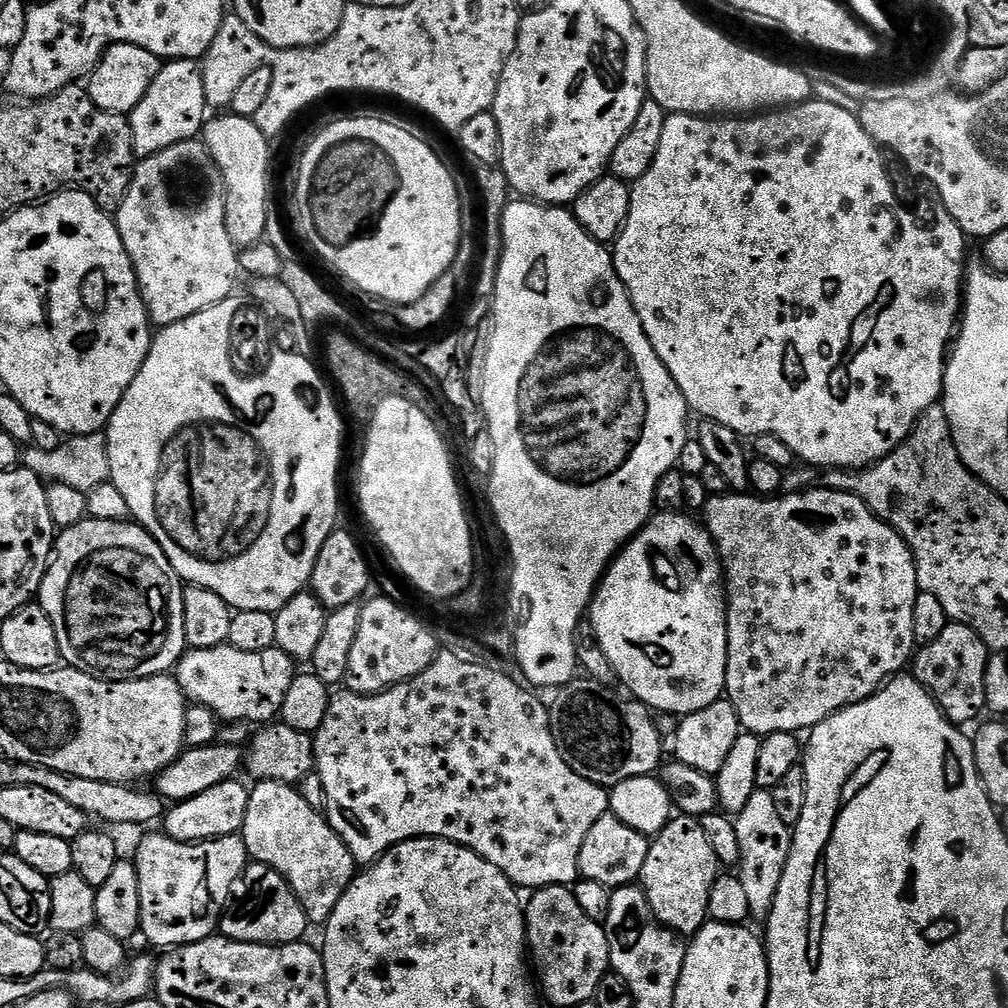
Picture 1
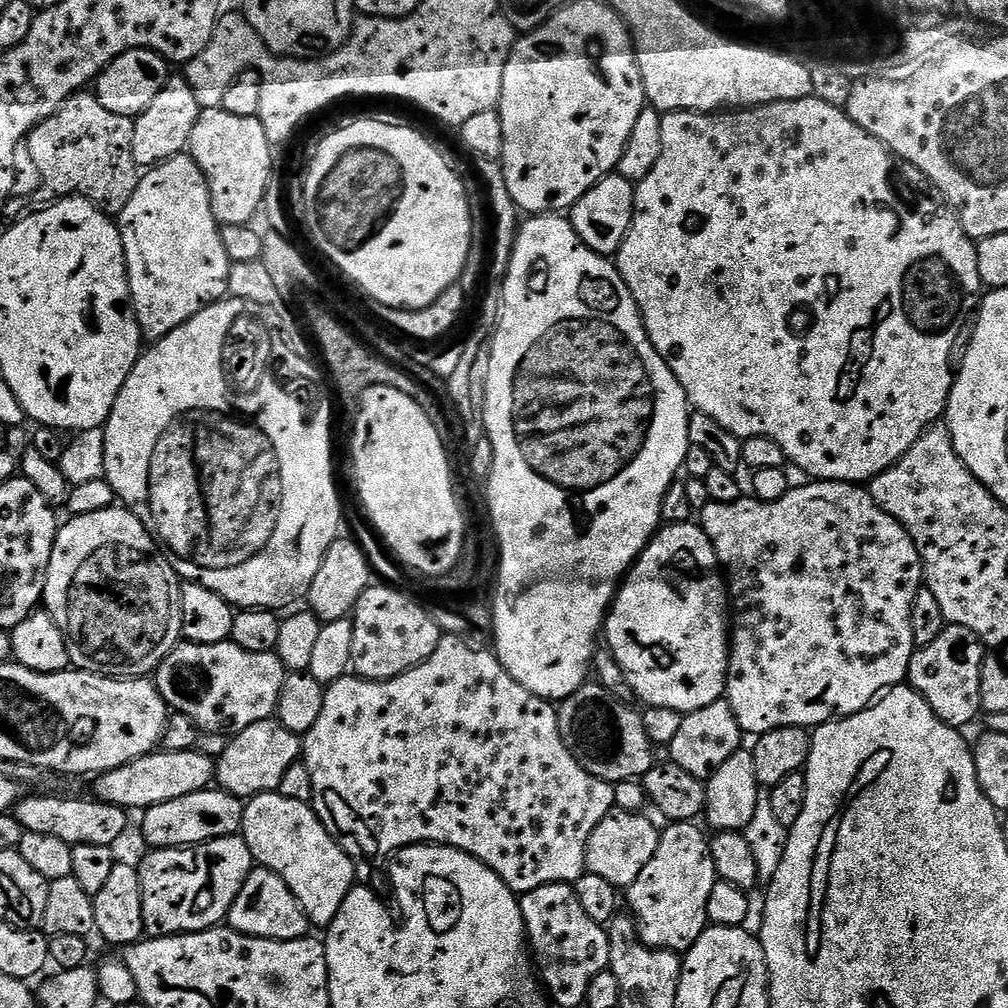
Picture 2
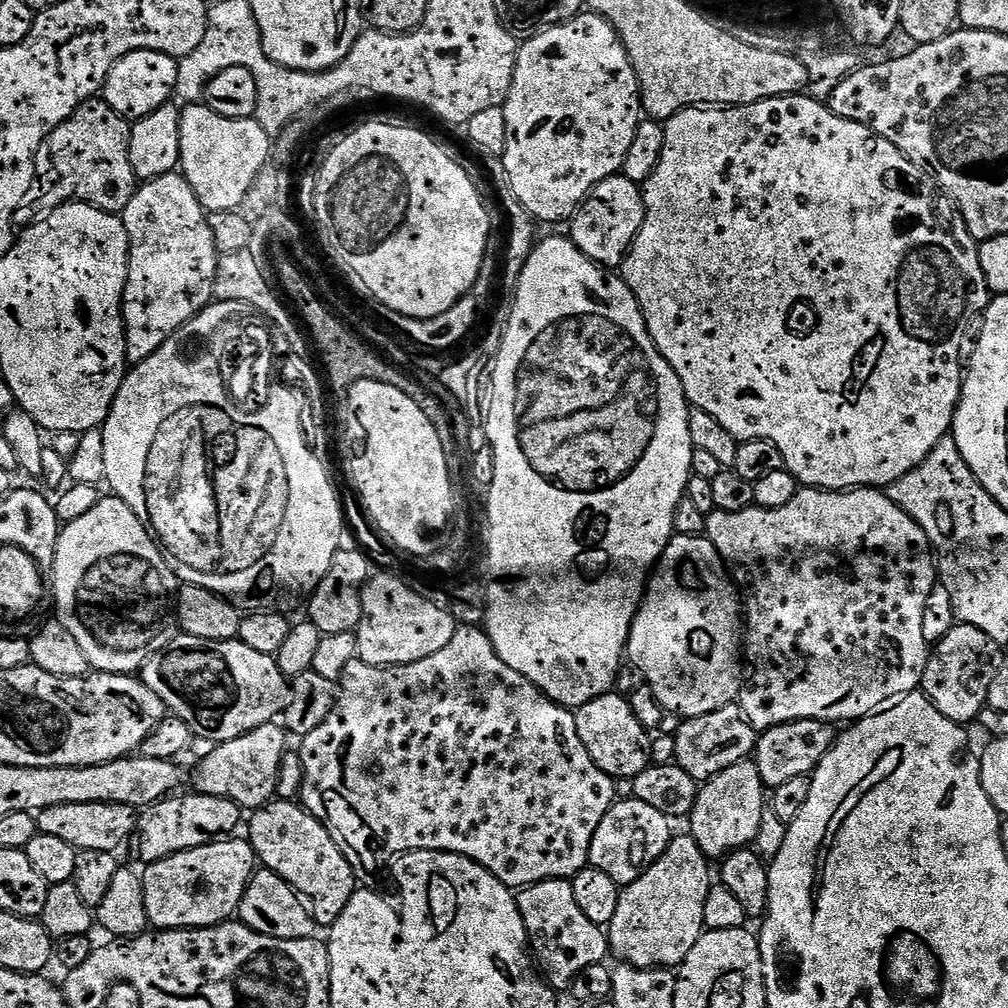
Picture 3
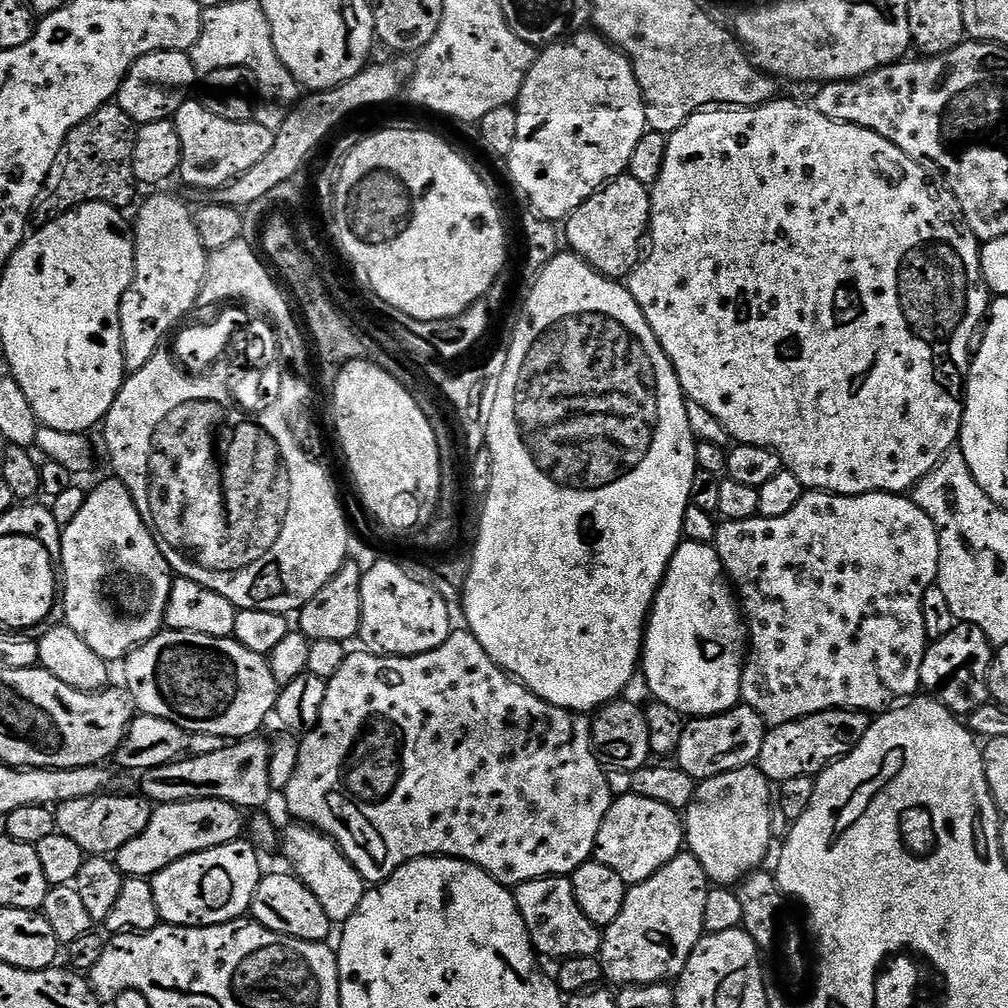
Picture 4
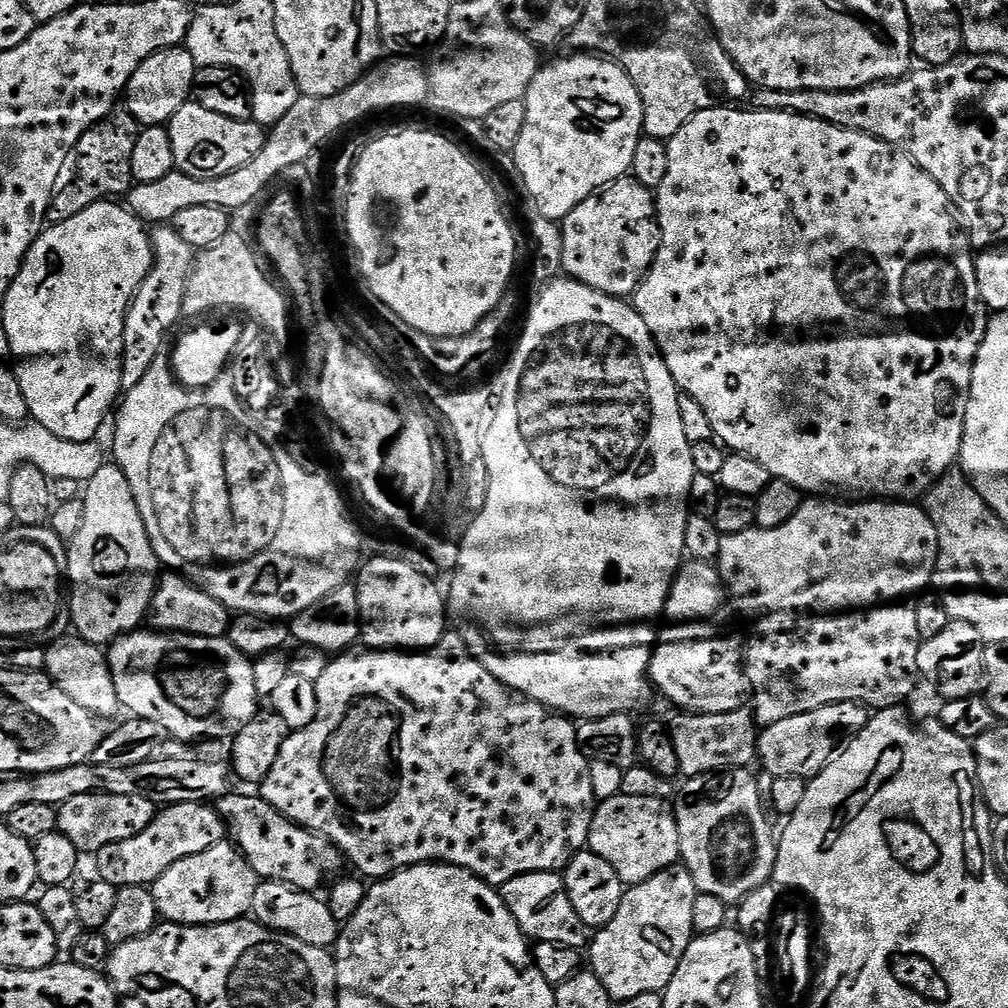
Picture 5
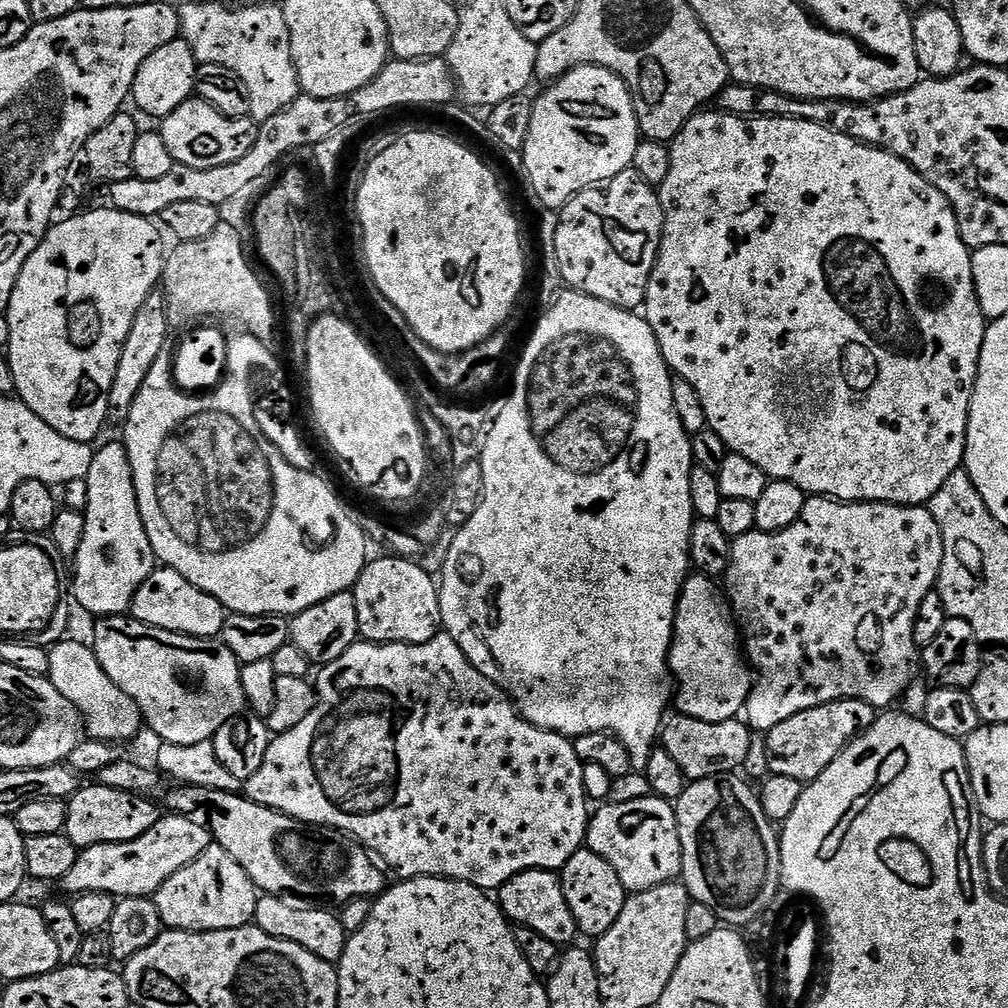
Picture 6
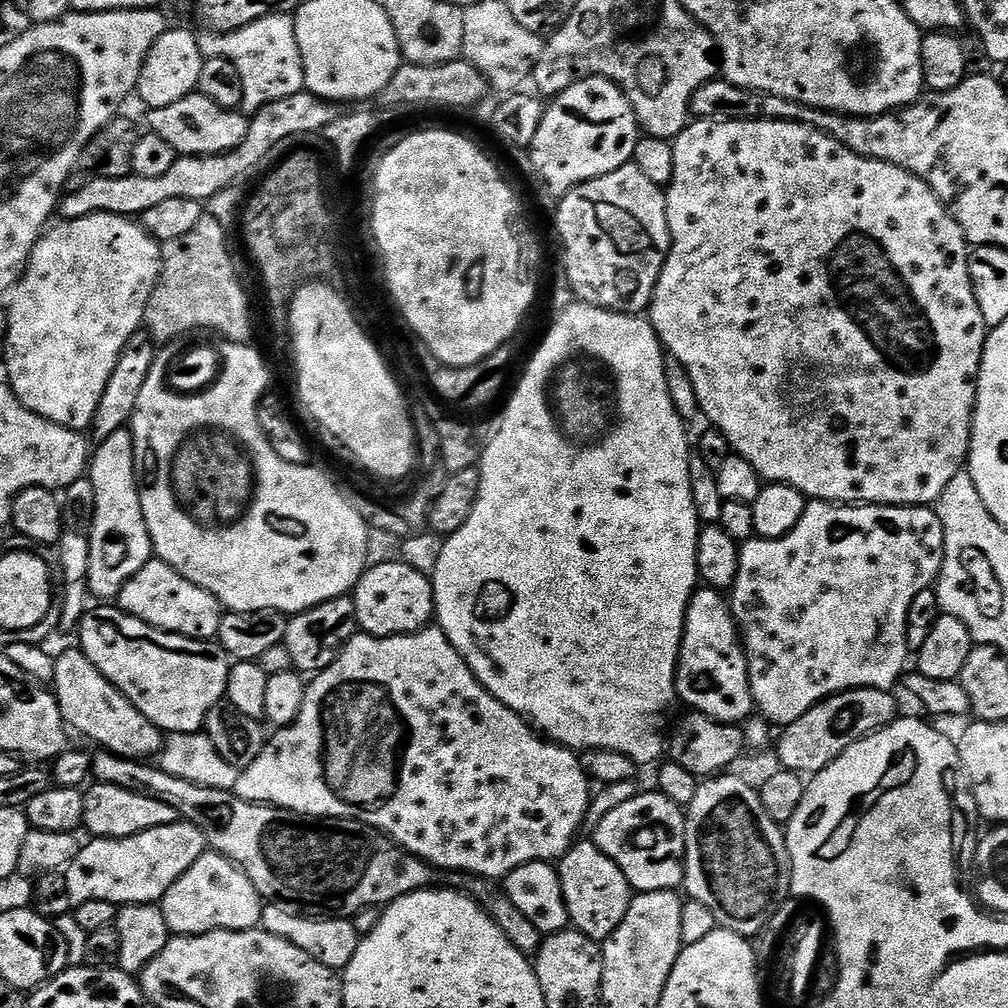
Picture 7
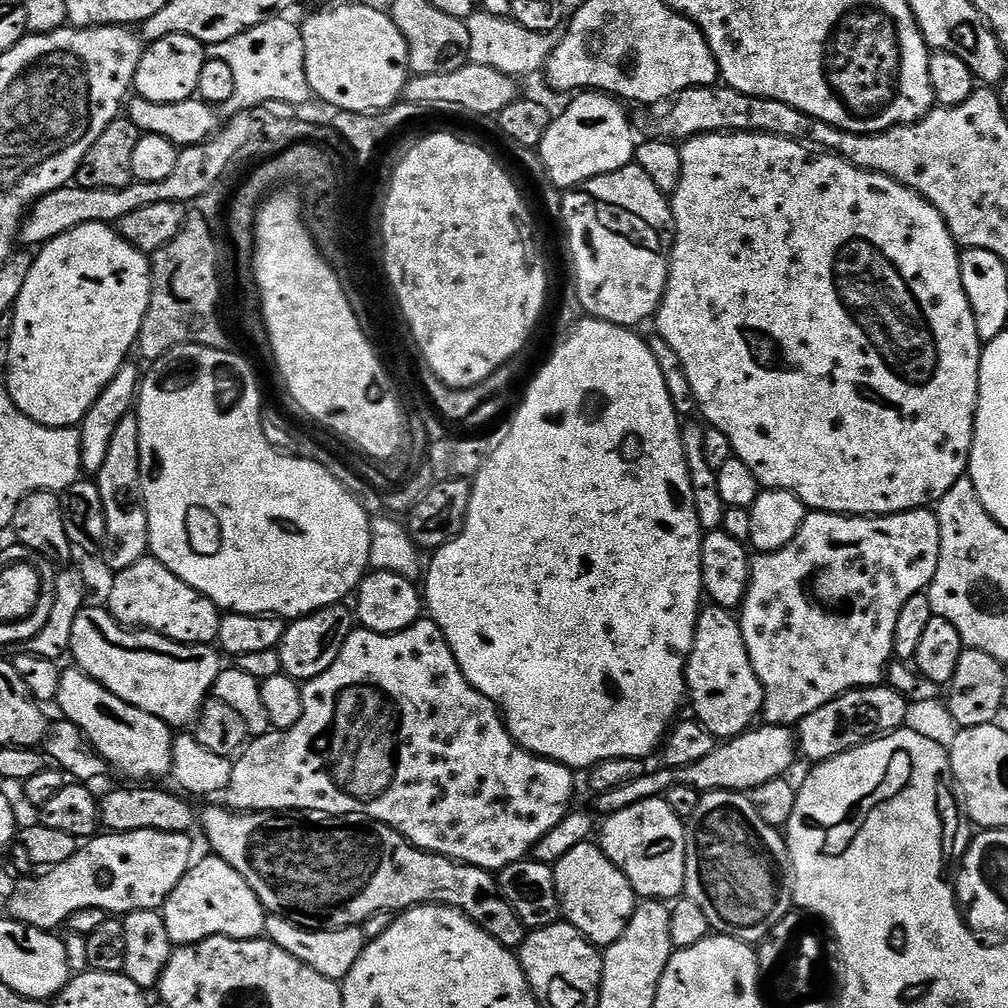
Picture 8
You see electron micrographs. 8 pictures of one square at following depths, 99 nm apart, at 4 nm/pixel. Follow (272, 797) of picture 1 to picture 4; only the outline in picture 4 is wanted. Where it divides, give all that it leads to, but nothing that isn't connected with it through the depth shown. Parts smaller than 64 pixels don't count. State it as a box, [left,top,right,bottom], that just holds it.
[282,822,366,925]

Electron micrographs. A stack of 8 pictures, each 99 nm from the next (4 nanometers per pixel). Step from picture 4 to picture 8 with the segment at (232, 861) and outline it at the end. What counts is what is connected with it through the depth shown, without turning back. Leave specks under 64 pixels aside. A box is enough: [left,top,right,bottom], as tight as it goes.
[162,854,266,946]

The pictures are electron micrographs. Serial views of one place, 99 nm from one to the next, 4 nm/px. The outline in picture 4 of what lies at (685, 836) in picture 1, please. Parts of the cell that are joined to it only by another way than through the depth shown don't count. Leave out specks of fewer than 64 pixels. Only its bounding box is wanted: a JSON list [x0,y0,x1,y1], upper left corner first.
[598,850,709,986]

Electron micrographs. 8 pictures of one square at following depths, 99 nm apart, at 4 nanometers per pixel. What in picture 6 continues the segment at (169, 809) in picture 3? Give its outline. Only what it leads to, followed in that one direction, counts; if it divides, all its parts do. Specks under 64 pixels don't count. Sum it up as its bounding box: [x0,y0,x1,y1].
[63,814,214,898]

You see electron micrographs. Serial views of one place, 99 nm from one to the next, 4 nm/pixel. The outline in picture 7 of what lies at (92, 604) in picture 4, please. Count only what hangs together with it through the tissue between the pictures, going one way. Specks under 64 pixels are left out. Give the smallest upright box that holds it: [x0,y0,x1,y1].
[86,428,154,602]

